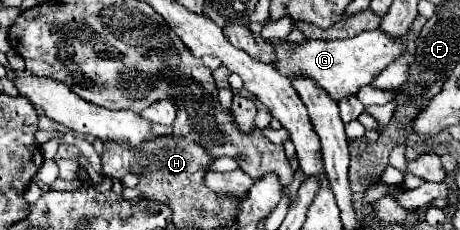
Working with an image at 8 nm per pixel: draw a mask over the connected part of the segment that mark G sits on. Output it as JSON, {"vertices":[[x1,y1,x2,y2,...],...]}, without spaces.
{"vertices":[[383,30,361,32,345,40,307,40,301,44,283,44,275,50,271,62,279,74,287,78,311,78,335,102,355,96,361,86,385,70,399,54,403,54,403,38,389,38]]}

